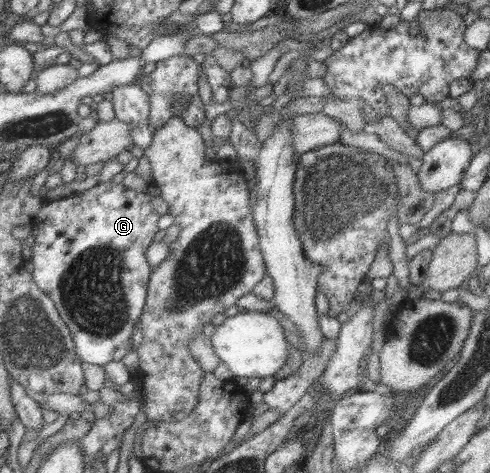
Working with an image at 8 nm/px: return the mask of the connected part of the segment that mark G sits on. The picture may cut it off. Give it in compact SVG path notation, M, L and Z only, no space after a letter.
M105 182L102 184L95 184L89 189L85 189L81 192L75 192L68 196L58 198L55 201L47 201L43 204L35 217L30 219L31 227L35 231L35 238L31 245L32 254L30 260L33 265L33 271L31 271L31 281L35 283L35 286L39 288L43 293L46 293L51 301L54 303L55 309L58 311L60 318L64 321L64 324L68 327L71 332L74 353L78 355L79 361L82 364L91 365L105 365L109 361L119 361L123 355L130 351L130 346L133 342L136 342L137 333L134 329L135 323L139 321L144 301L146 298L146 288L149 282L149 276L151 276L152 267L149 267L145 260L145 249L153 235L157 230L157 218L158 214L153 210L151 202L149 202L150 195L146 191L139 192L133 189L128 189L120 183Z

